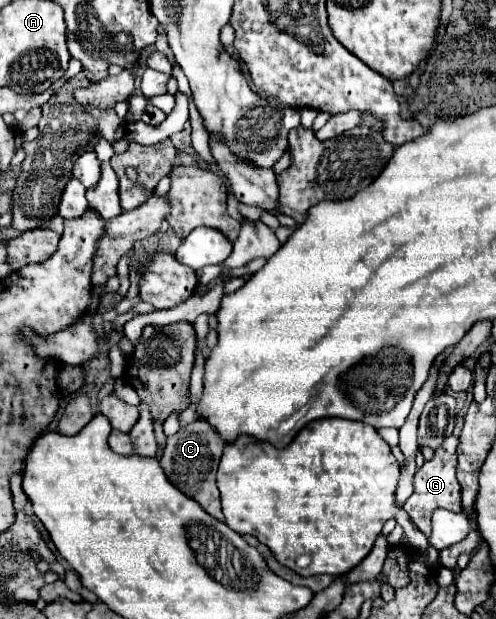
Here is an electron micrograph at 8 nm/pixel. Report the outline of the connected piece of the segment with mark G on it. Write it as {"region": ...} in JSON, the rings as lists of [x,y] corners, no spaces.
{"region":[[[449,435],[443,445],[439,449],[435,449],[435,455],[433,459],[425,461],[423,467],[415,473],[415,491],[413,495],[405,501],[403,509],[409,513],[411,521],[419,527],[419,531],[429,539],[431,537],[431,515],[437,507],[443,507],[443,509],[449,509],[449,511],[455,511],[459,513],[463,507],[461,507],[461,487],[459,487],[459,481],[456,477],[457,466],[457,437],[455,435]]]}

